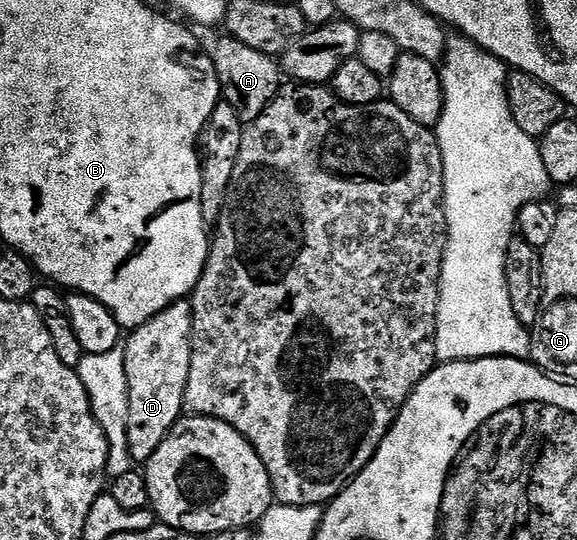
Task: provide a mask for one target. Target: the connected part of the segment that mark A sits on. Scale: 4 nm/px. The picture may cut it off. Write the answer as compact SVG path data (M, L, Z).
M224 35L222 39L217 41L215 49L210 49L209 52L217 70L219 90L222 99L227 100L233 110L237 110L244 125L249 125L265 111L269 102L273 102L273 98L278 94L281 87L281 68L276 57L261 54L261 50L253 50L253 46L245 46L245 42L237 42L232 36Z

